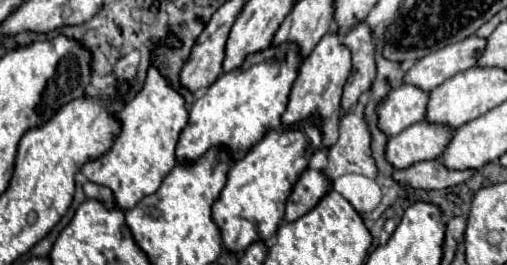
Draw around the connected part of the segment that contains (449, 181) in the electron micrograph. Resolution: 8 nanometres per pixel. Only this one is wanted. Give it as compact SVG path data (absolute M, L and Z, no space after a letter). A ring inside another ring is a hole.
M427 160L417 162L405 170L395 170L393 180L399 184L409 184L411 188L423 188L423 190L435 190L435 188L451 188L461 182L465 182L473 172L471 170L445 170L441 162Z

